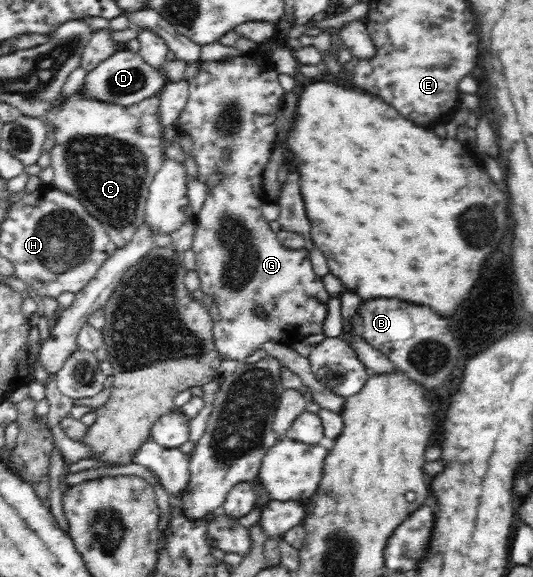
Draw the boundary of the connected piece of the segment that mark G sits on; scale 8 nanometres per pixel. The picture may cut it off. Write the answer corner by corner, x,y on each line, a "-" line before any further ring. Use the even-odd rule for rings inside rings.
234,57
226,61
208,61
201,62
200,69
194,79
188,81
189,86
189,100
183,112
180,114
181,132
188,133
192,138
192,155
196,165
198,166
198,175
196,179
198,182
207,183
211,174
221,172
223,178
206,192
206,199
194,217
195,236
193,239
192,250
196,258
196,267
194,271
199,275
201,284
200,290
211,297
213,302
210,304
210,315
214,319
214,343
218,353
222,355
223,359
233,359
243,362
267,341
282,341
286,345
292,346
295,342
305,340
309,334
319,334
322,332
323,325
325,325
328,311
328,300
331,298
329,292
324,285
321,276
315,276
315,272
311,267
311,260
309,259
309,252
305,248
299,250
290,250
283,247
279,243
279,238
275,234
275,226
271,226
271,221
267,221
261,215
261,203
265,201
265,193
263,190
263,172
267,167
269,161
269,154
271,148
275,145
275,125
272,120
275,119
275,114
279,110
279,105
284,100
284,89
278,81
278,74
275,70
269,70
267,66
261,66
256,59
249,57

